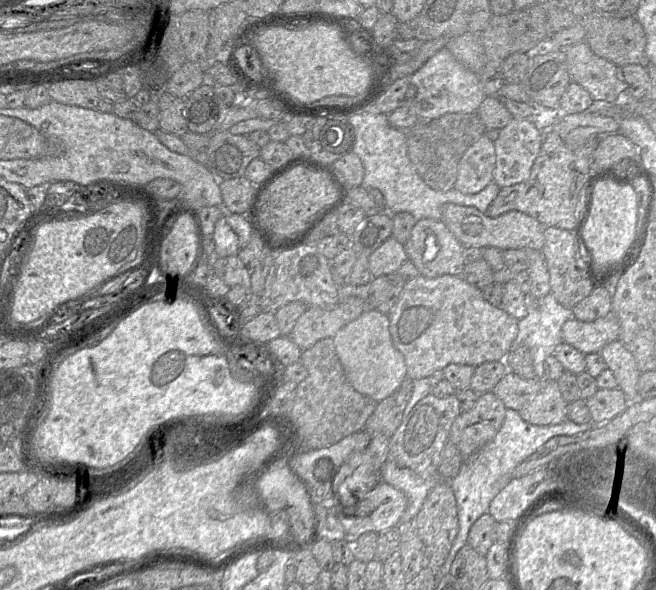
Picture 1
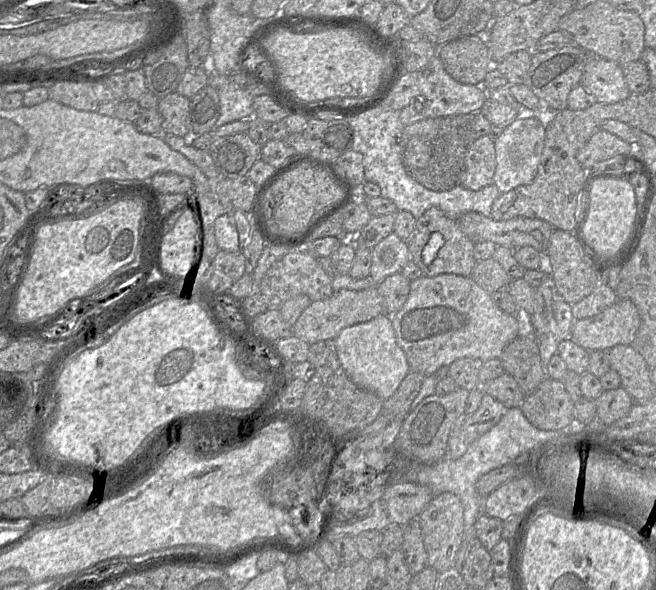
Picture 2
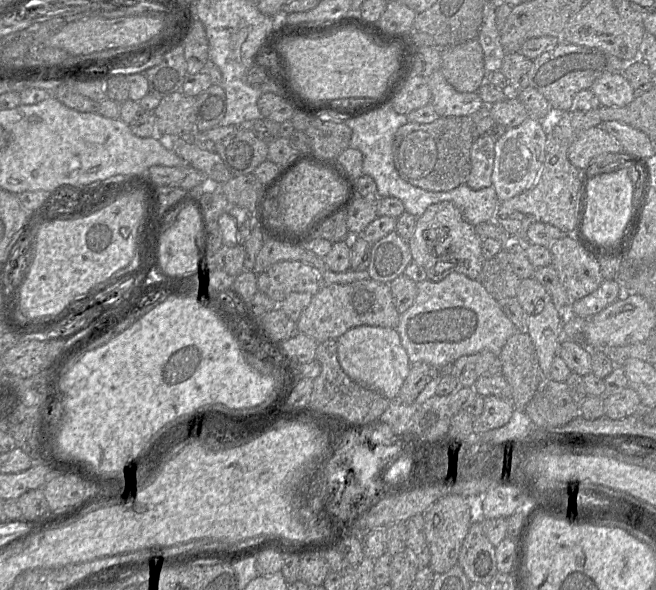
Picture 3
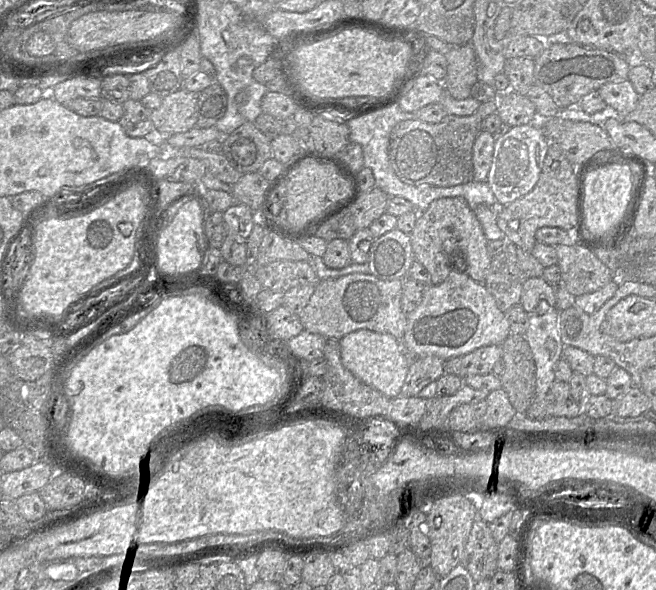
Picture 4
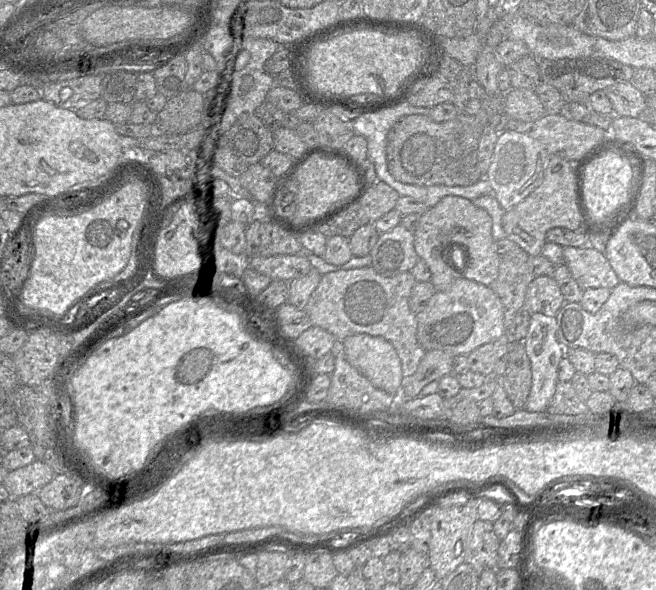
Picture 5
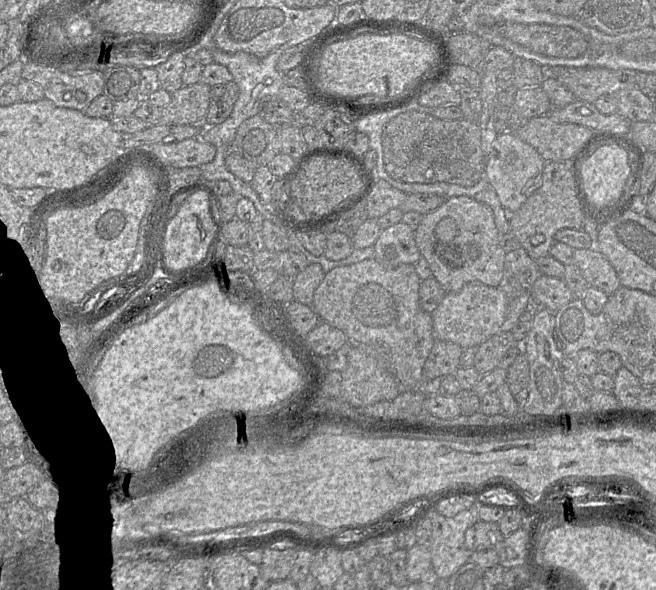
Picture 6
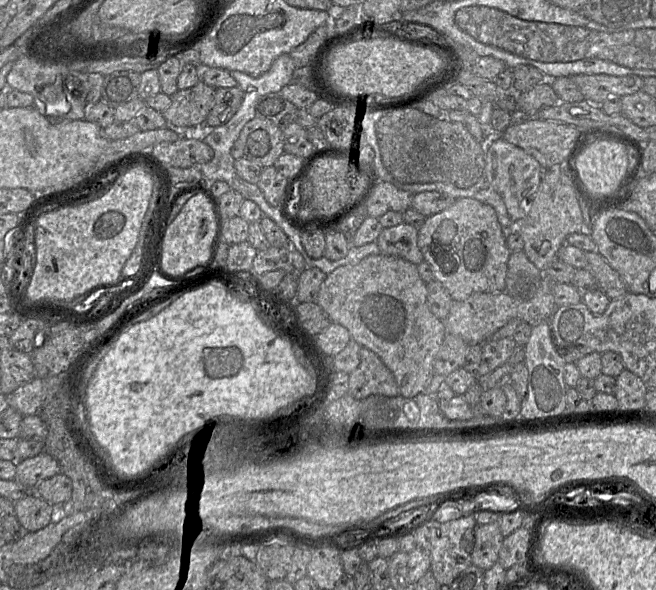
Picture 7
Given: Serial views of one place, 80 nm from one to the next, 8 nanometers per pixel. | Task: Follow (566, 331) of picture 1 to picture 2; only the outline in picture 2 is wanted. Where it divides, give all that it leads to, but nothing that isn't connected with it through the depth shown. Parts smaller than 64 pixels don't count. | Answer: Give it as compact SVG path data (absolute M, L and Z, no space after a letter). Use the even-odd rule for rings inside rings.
M619 299L614 305L596 316L575 320L571 338L588 351L608 351L616 345L631 345L640 327L640 316L636 306L628 299Z

